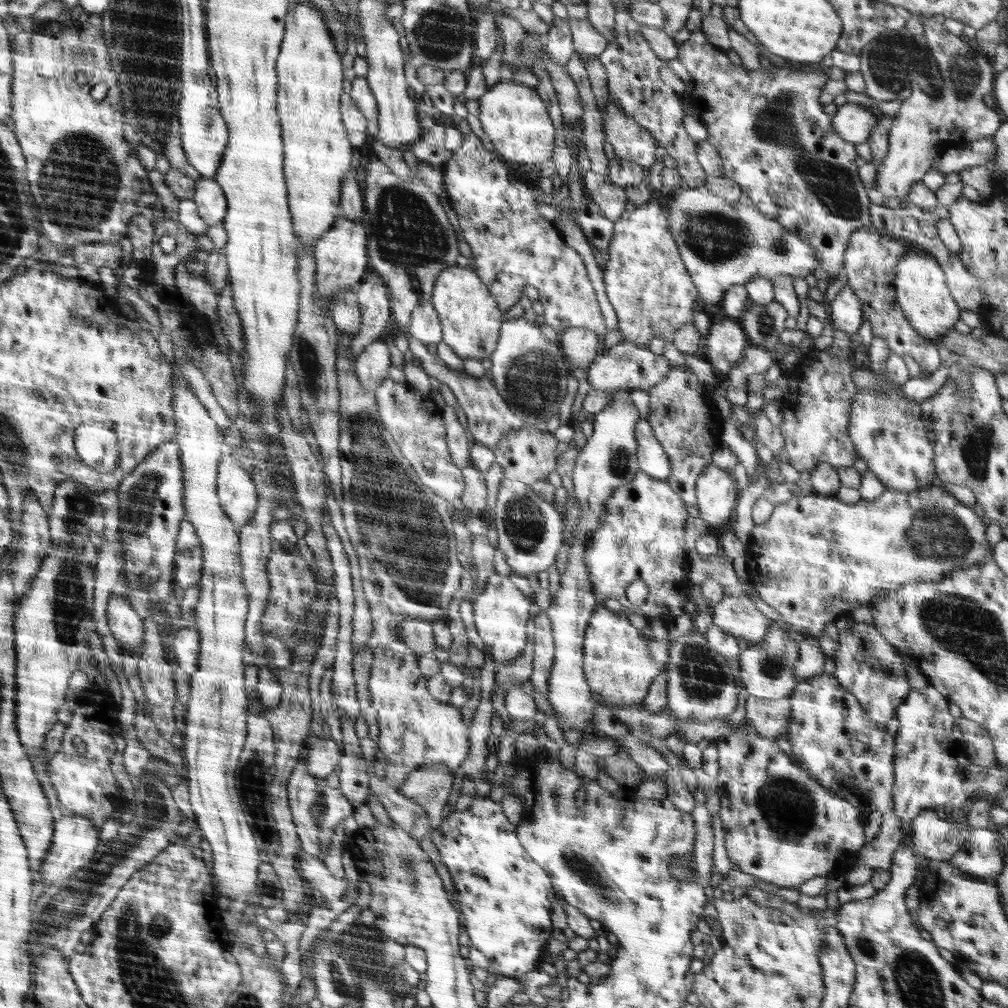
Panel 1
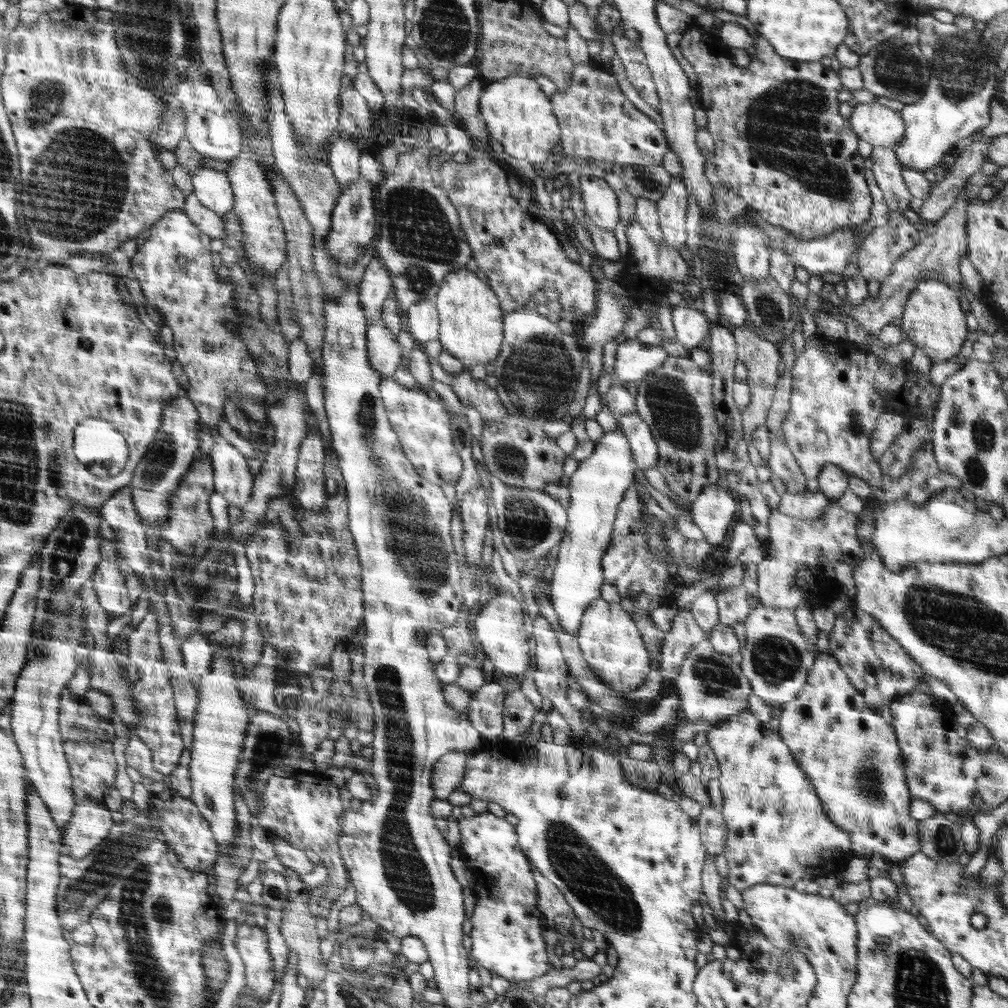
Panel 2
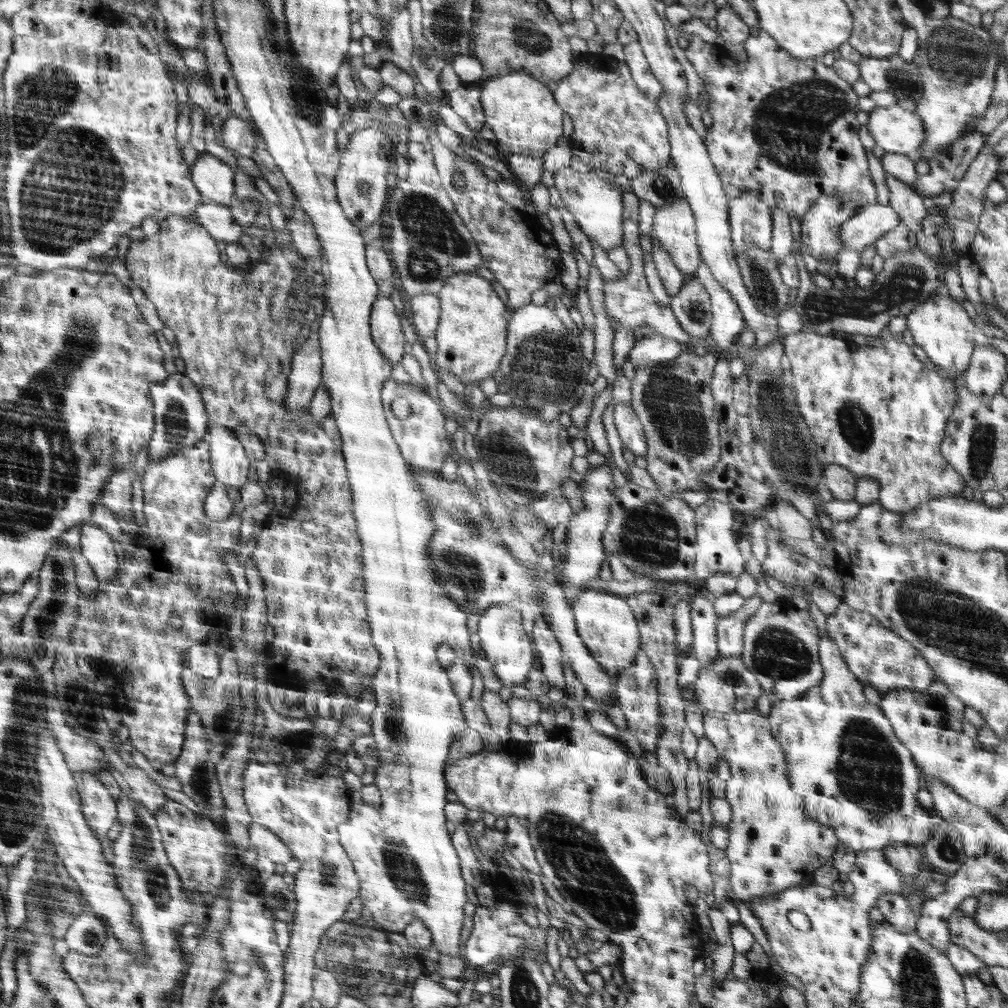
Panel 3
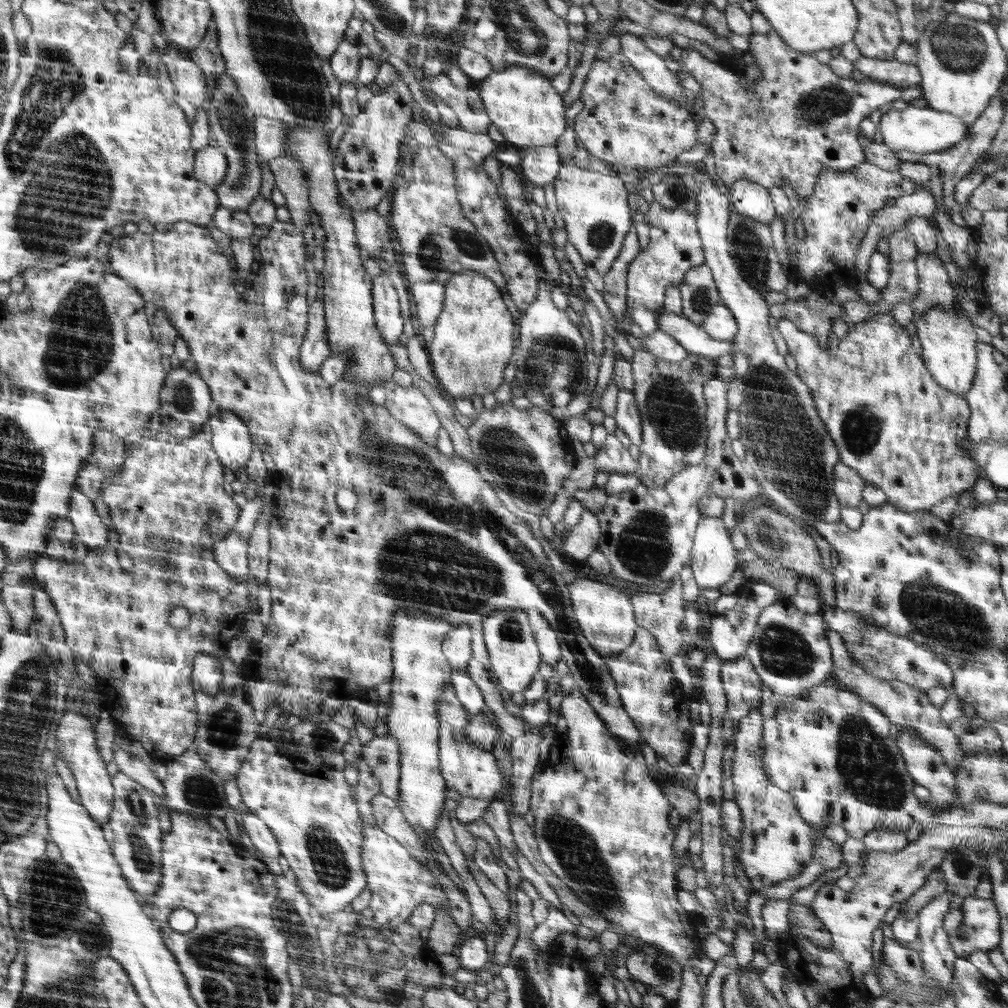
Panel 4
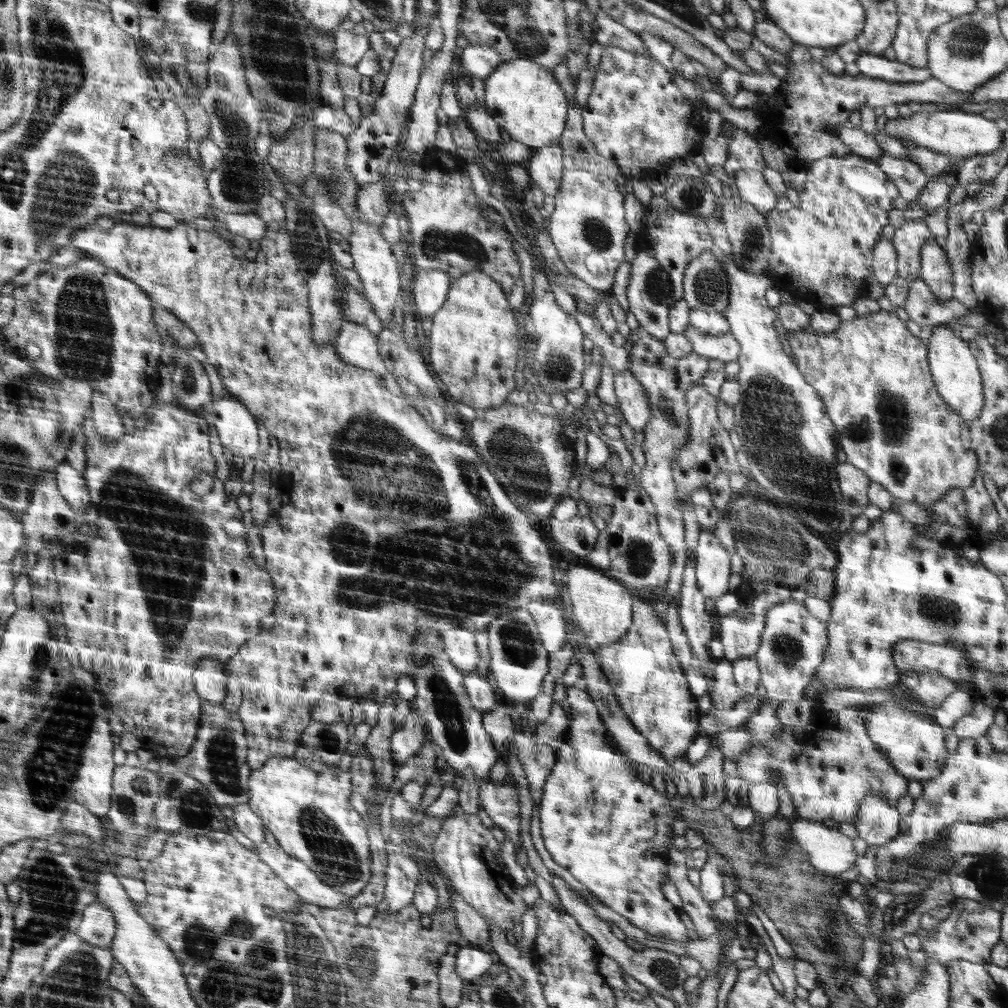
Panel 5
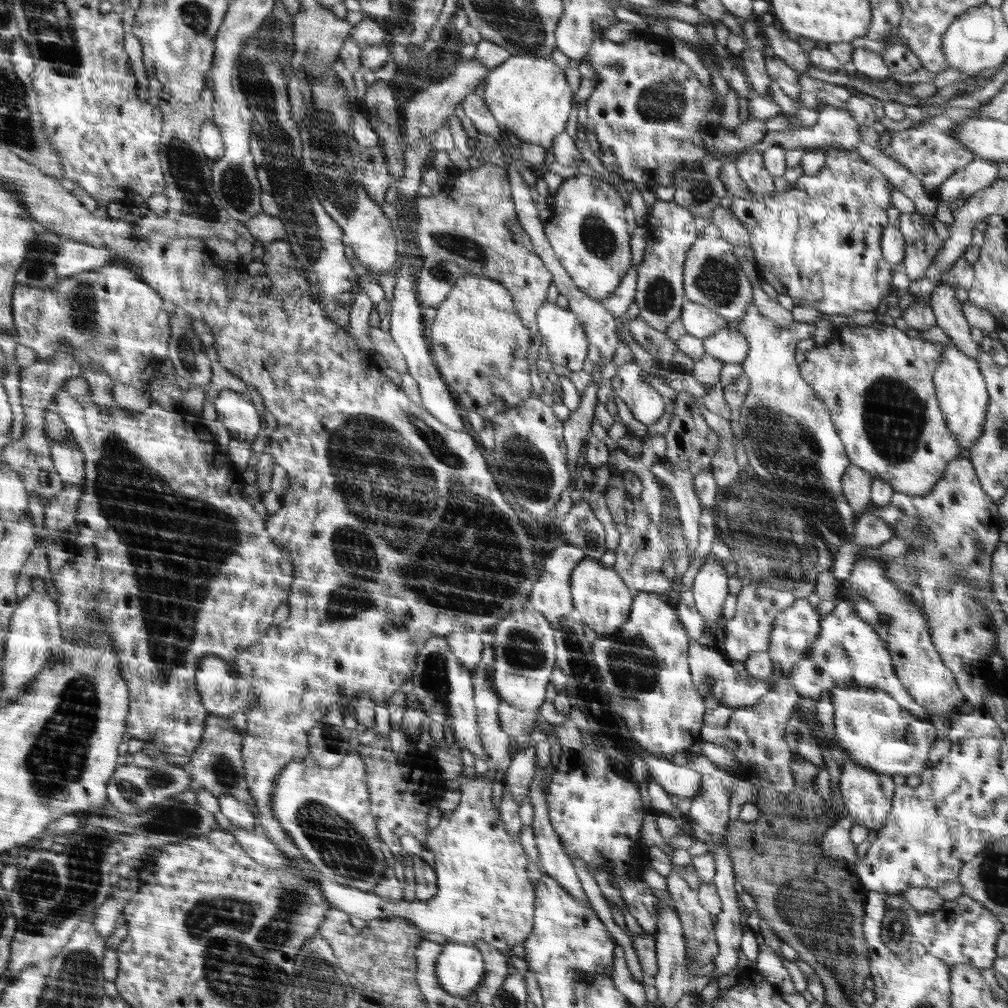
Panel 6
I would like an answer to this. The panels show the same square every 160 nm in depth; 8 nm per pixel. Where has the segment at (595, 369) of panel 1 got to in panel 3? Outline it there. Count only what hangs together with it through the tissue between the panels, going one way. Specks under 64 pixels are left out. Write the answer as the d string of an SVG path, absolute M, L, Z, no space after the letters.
M654 333L636 340L629 352L632 366L655 366L657 363L674 362L682 353L682 346L674 339Z

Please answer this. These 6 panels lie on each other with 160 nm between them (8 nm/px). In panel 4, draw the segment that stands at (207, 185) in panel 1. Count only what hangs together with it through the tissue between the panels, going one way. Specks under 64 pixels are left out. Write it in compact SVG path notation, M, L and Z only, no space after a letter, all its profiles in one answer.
M208 145L196 151L195 176L208 187L215 190L218 185L222 185L226 177L226 167L228 164L226 164L225 153L218 146Z

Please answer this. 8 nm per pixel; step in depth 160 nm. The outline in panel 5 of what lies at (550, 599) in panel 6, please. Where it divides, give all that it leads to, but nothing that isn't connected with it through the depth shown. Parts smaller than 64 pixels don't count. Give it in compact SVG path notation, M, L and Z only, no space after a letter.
M562 599L552 600L550 604L534 600L532 604L528 604L527 611L534 616L535 623L540 624L540 636L548 653L560 651L568 634Z

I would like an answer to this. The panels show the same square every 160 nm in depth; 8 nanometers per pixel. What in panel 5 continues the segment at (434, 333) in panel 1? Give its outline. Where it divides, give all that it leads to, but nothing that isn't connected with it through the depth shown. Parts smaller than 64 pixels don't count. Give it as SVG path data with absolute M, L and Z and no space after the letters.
M417 270L415 271L415 277L412 283L412 307L418 318L422 316L433 316L436 312L439 312L440 308L447 301L446 292L451 290L451 284L454 280L447 272L441 270Z

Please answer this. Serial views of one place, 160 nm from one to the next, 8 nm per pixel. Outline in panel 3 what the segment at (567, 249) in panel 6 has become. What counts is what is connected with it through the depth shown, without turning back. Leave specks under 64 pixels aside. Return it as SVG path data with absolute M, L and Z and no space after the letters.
M569 167L556 171L554 180L562 206L566 206L587 239L596 242L604 252L620 247L624 239L624 197L622 190L616 186L616 175L601 169L597 172L578 173Z

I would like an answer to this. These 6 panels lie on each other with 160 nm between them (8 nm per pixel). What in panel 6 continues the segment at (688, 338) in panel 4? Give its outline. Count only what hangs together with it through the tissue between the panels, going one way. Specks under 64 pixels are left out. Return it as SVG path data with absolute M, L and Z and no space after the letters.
M735 325L722 328L702 339L704 352L724 363L741 363L748 354L746 337Z

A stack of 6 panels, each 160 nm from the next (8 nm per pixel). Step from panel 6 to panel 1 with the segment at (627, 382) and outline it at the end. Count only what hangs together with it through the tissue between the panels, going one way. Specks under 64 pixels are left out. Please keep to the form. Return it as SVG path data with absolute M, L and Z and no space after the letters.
M644 419L637 422L635 437L639 442L639 467L656 480L666 480L671 474L671 461L667 451L655 437L651 423Z

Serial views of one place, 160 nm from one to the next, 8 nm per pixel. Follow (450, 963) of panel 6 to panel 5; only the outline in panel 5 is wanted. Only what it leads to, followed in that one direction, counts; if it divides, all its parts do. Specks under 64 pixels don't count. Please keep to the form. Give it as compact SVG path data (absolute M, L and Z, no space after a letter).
M462 942L456 953L456 972L464 982L471 985L489 970L494 956L490 950Z

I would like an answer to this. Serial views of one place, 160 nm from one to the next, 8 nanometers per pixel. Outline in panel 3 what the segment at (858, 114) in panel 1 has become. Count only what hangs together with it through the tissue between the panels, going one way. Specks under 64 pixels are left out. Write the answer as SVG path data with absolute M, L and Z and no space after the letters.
M898 104L869 112L867 127L878 152L914 154L927 133L919 113Z

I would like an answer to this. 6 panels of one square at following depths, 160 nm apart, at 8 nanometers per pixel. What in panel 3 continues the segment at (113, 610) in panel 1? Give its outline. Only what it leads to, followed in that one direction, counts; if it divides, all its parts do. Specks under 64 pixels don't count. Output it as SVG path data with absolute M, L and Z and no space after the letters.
M86 520L82 524L80 548L82 556L90 562L94 574L102 584L114 580L114 576L118 574L118 556L114 554L110 536L92 520Z

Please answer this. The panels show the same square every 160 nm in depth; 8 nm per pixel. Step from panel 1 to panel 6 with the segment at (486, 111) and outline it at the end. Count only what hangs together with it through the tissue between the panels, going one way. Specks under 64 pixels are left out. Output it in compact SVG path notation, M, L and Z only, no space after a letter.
M518 55L507 58L487 74L484 102L492 116L507 132L521 141L550 150L554 138L564 133L572 112L572 90L550 57Z

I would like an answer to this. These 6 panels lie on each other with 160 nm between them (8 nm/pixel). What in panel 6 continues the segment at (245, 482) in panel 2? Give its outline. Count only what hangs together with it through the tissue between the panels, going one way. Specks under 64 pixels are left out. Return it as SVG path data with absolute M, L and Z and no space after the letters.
M223 389L213 401L213 405L217 420L224 424L230 436L251 444L252 440L256 440L262 422L254 404L244 400L242 395L230 389Z

